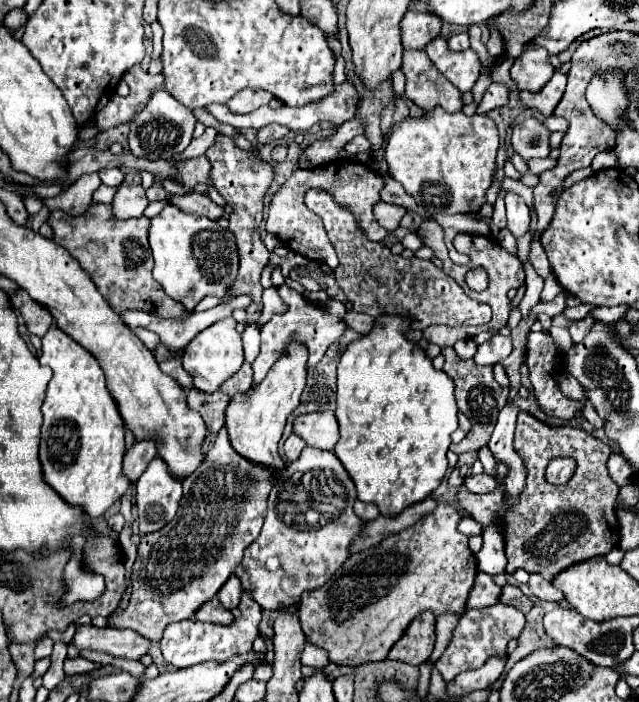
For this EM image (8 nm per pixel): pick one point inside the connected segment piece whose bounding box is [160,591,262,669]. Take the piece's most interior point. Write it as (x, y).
(189, 642)

